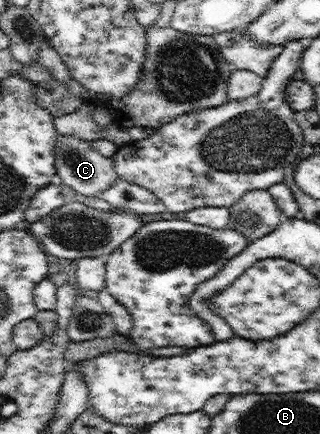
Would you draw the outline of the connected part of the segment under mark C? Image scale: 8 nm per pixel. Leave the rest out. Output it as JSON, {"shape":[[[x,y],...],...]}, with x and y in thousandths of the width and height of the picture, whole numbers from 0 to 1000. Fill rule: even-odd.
{"shape":[[[181,306],[166,353],[178,401],[194,412],[194,422],[263,452],[316,452],[319,442],[350,429],[350,422],[372,408],[356,392],[353,362],[331,364],[294,346],[281,325]]]}

